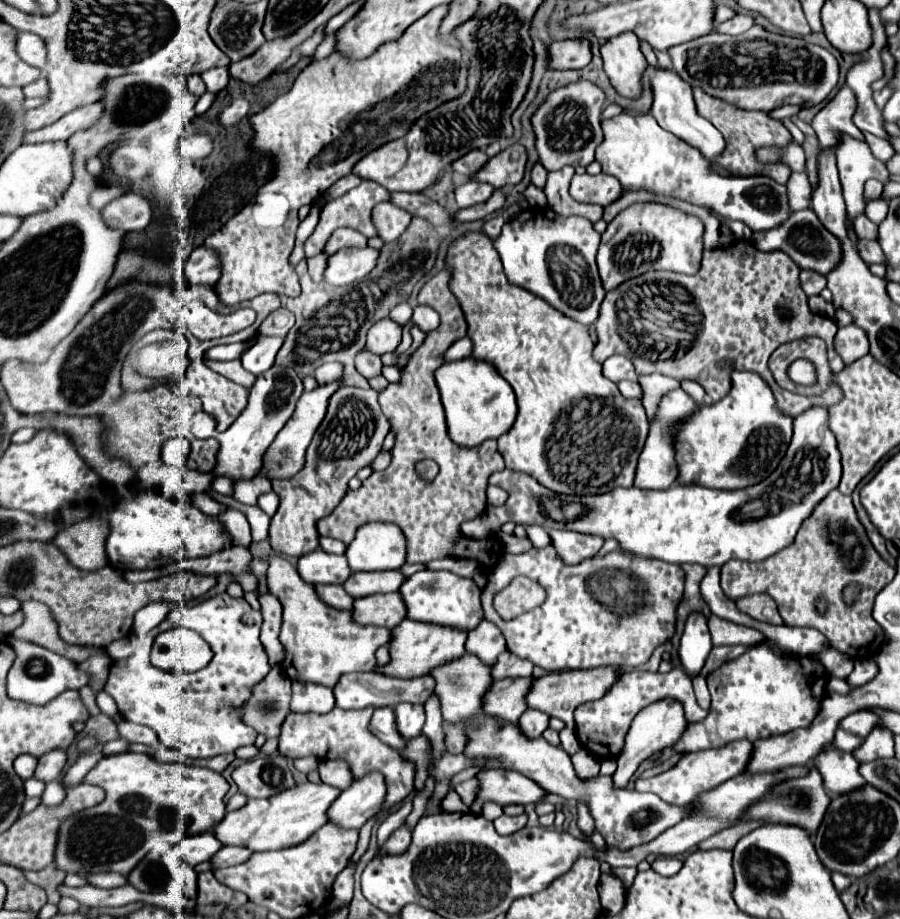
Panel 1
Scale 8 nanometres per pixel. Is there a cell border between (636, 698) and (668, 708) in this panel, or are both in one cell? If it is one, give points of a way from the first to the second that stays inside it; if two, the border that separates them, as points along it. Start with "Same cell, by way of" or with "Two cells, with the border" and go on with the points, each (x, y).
Two cells, with the border (616, 758), (623, 750), (624, 736), (627, 734), (628, 728), (643, 707), (659, 699), (670, 697), (679, 700), (683, 704), (688, 722)

